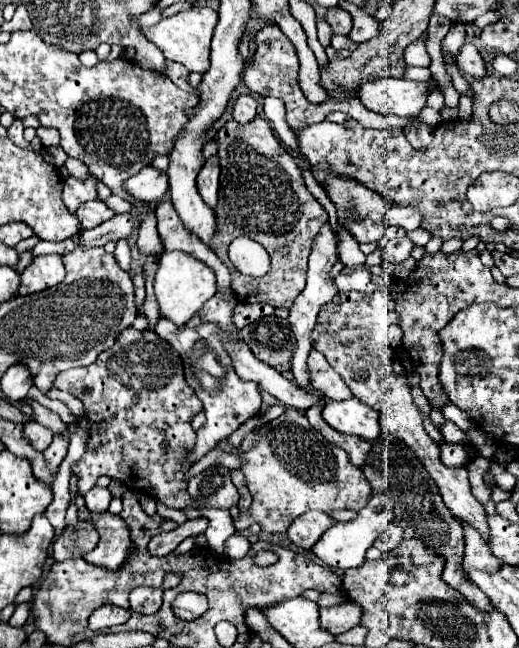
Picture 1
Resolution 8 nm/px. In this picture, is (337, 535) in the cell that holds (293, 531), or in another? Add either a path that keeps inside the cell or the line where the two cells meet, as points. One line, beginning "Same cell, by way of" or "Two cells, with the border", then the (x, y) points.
Two cells, with the border (310, 553), (312, 546), (320, 540), (320, 536), (336, 522)

